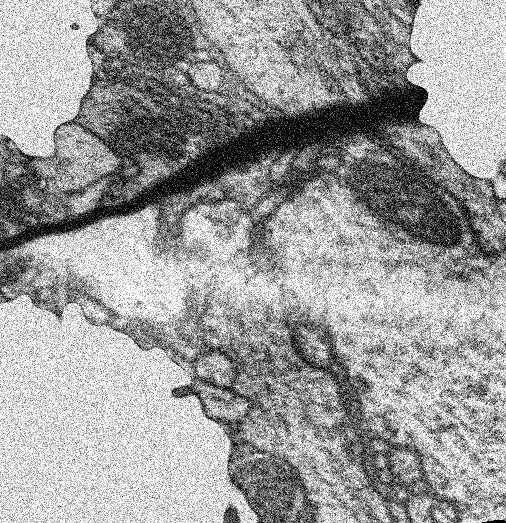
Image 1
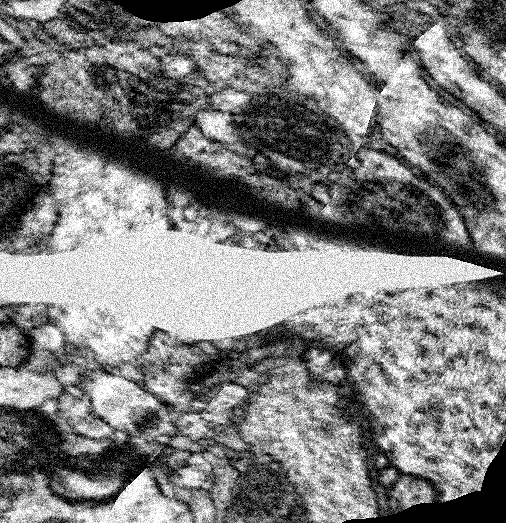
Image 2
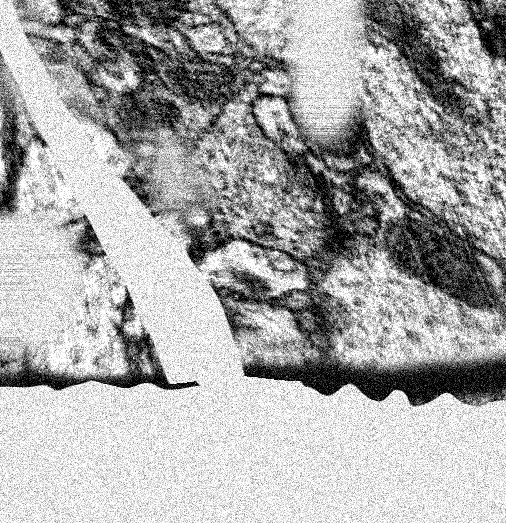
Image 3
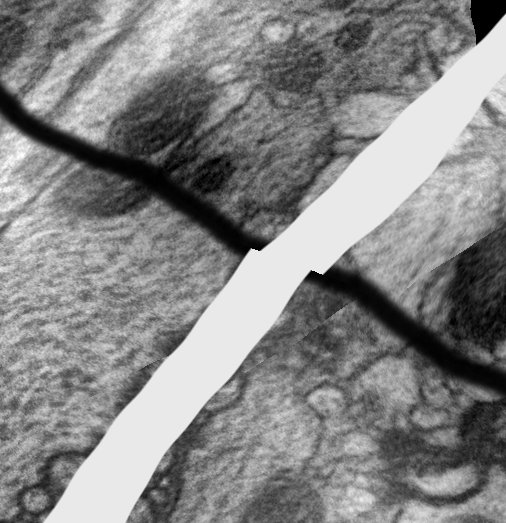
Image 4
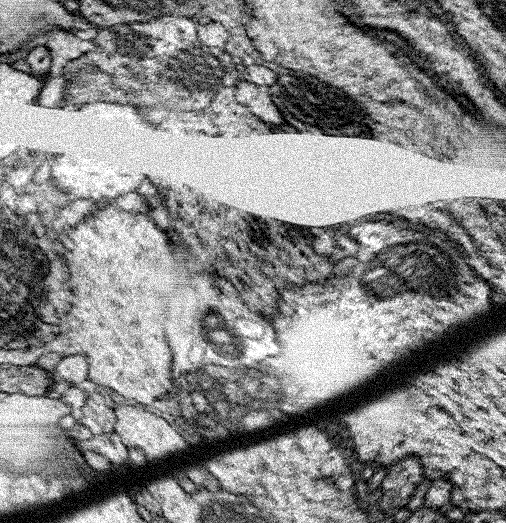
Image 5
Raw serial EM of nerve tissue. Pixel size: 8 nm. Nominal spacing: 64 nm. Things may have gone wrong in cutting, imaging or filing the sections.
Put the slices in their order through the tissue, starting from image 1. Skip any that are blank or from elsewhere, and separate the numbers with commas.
1, 3, 5, 4, 2

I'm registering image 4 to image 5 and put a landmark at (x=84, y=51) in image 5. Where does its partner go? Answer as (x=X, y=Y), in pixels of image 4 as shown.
(x=395, y=38)

